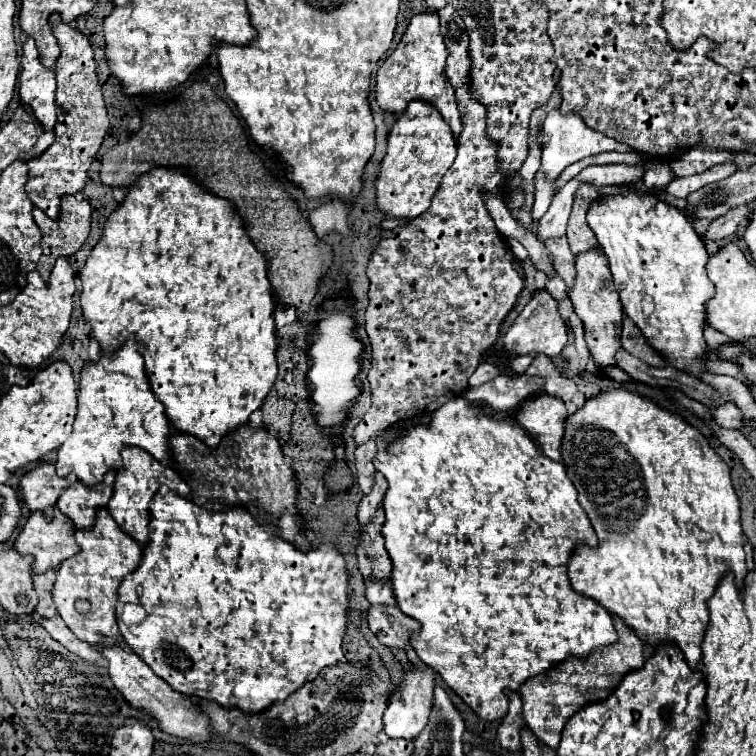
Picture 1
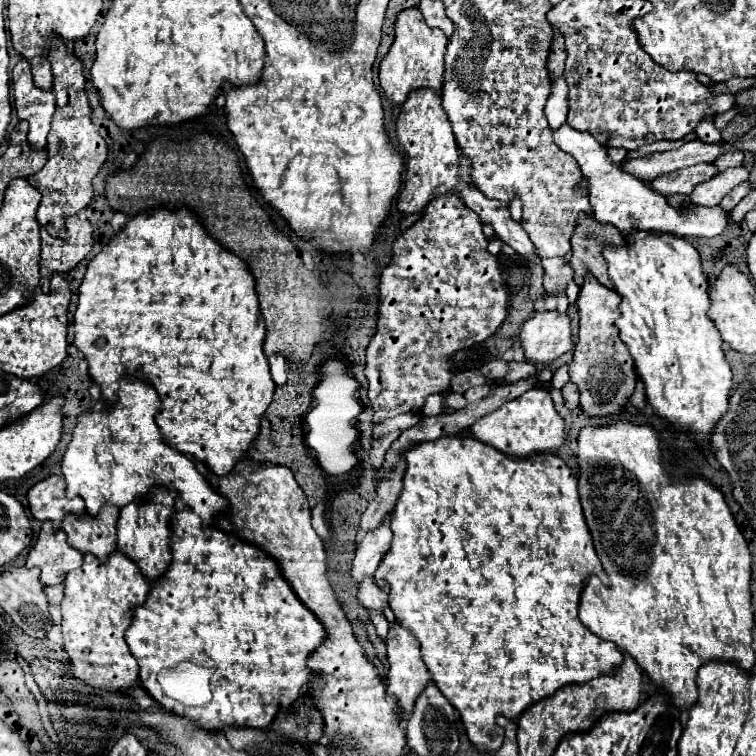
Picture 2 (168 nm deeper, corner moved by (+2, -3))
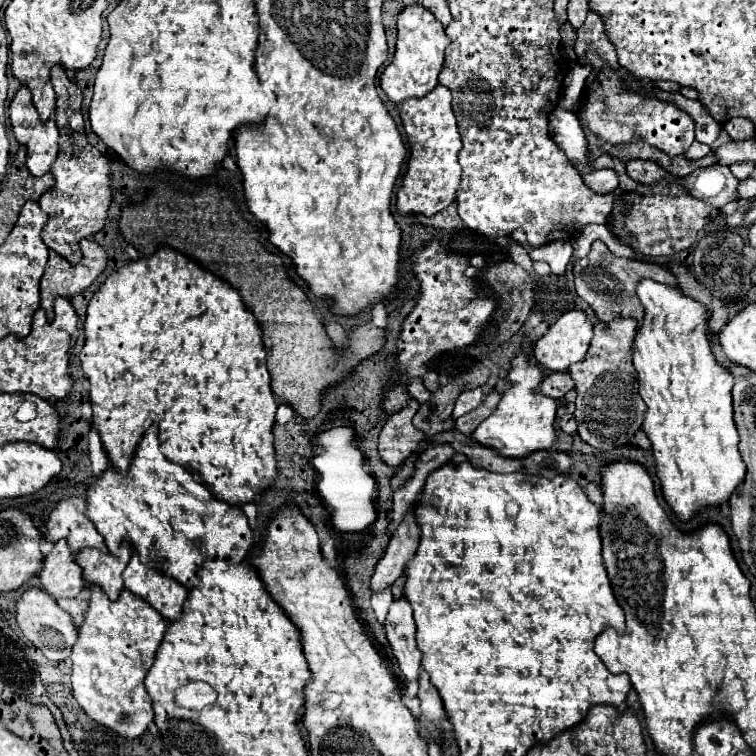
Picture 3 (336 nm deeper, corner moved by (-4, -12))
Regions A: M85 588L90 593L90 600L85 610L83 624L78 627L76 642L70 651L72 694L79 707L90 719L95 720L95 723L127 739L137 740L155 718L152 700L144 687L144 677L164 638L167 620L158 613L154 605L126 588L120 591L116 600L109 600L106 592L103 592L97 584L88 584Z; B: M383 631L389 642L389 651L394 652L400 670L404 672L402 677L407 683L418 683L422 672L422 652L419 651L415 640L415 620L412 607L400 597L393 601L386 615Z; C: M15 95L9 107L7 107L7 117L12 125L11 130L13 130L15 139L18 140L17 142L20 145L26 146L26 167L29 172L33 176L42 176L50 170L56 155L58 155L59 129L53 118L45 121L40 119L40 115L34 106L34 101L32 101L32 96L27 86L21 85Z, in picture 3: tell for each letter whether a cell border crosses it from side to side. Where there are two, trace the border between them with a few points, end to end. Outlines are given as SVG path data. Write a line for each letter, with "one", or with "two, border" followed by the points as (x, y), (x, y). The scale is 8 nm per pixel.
A: one
B: one
C: one

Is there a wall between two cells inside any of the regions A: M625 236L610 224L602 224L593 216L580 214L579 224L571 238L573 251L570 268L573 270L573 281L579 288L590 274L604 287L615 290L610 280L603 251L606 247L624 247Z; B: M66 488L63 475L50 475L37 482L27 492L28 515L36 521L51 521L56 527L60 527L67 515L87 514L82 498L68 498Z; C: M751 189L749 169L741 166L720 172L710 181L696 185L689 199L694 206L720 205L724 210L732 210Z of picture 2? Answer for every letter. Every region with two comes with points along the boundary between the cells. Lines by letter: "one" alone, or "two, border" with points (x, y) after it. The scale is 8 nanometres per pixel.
A: one
B: one
C: two, border (748, 180), (736, 184), (721, 199), (719, 204)

